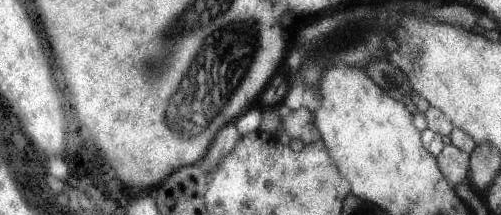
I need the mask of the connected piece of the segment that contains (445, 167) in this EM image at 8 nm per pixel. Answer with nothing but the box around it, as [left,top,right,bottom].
[436,144,470,187]

